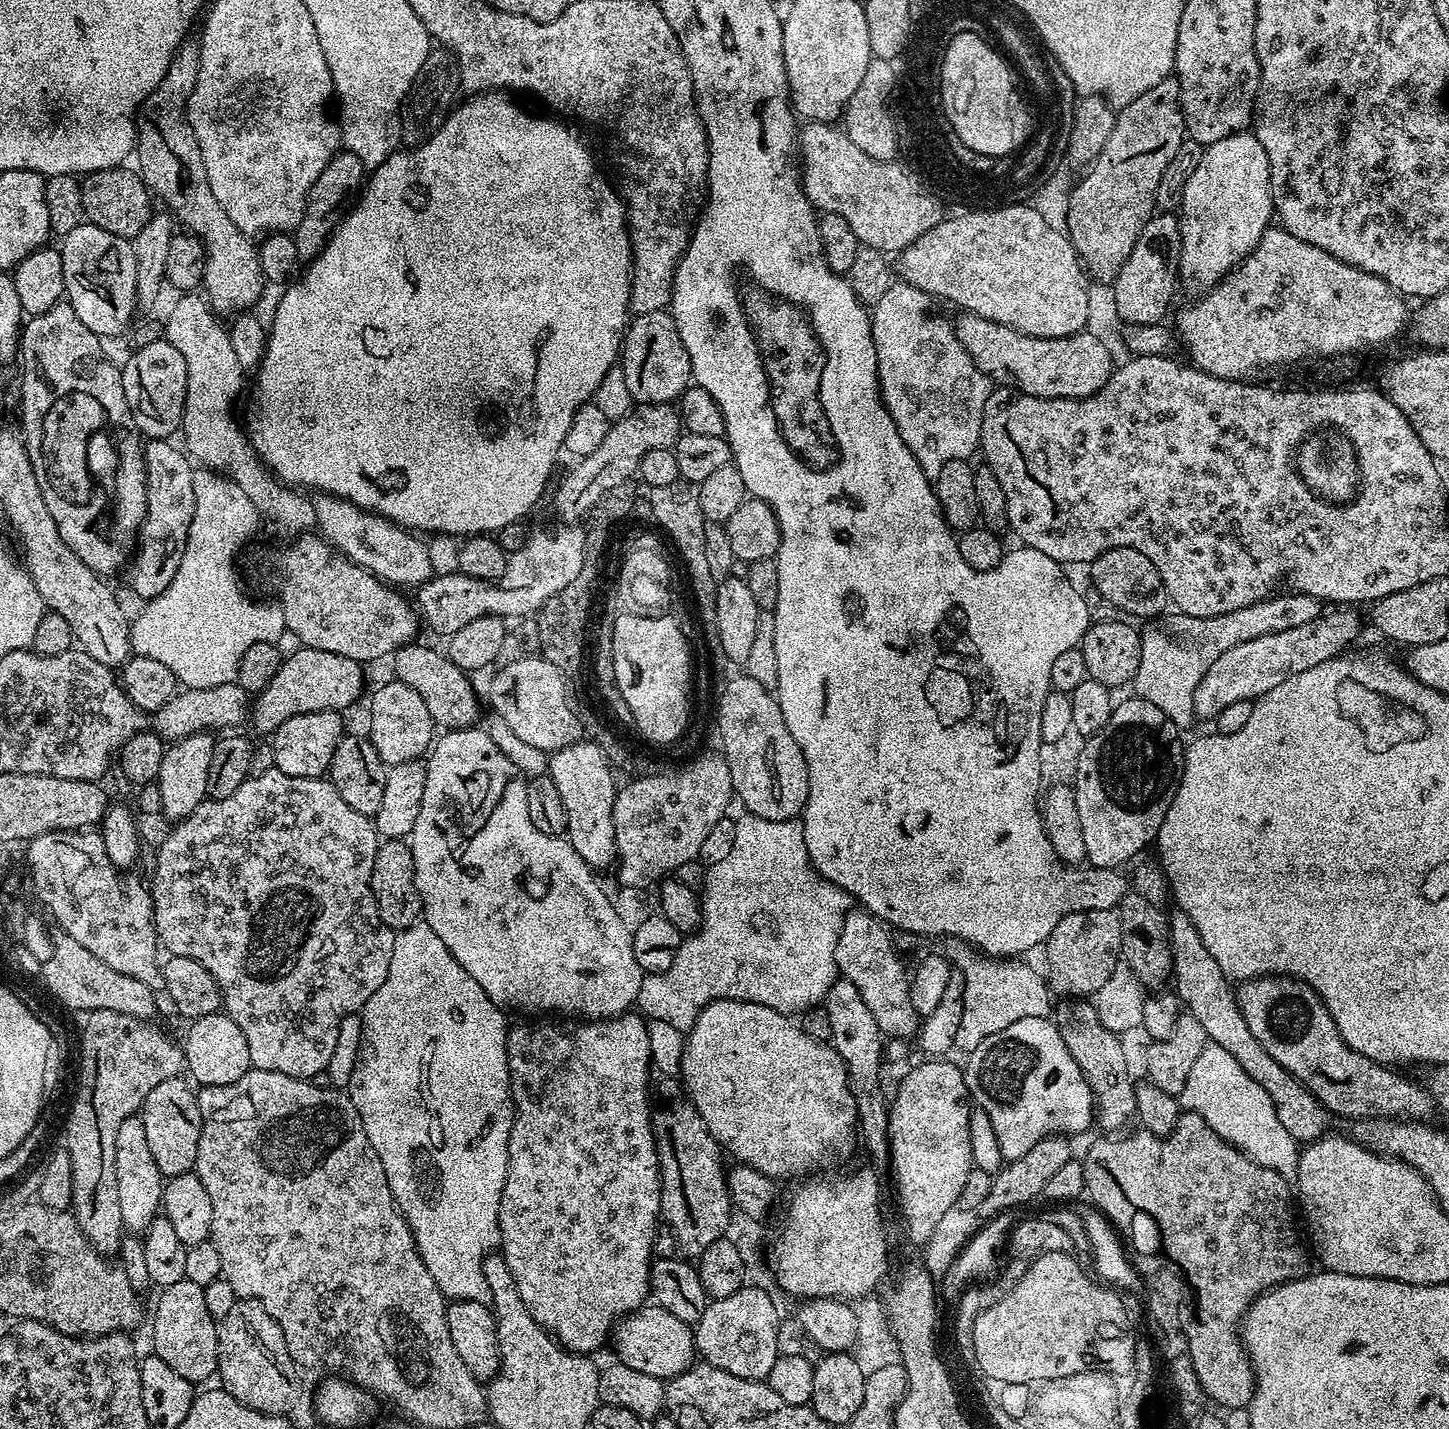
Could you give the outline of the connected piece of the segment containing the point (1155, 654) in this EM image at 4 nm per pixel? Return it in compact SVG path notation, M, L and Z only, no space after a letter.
M1286 592L1286 595L1280 595L1271 596L1267 600L1260 600L1242 610L1231 611L1230 614L1214 615L1210 618L1195 618L1194 615L1172 612L1163 620L1145 625L1145 629L1142 628L1140 632L1138 670L1135 671L1130 681L1130 688L1134 690L1133 695L1137 699L1148 701L1151 705L1157 706L1158 710L1166 714L1169 723L1175 725L1177 729L1185 730L1184 728L1188 727L1196 718L1193 708L1194 692L1209 666L1223 652L1230 650L1232 646L1254 640L1254 638L1262 635L1291 630L1291 628L1308 624L1308 622L1319 618L1324 612L1323 601L1314 598L1313 595L1304 595L1301 592Z

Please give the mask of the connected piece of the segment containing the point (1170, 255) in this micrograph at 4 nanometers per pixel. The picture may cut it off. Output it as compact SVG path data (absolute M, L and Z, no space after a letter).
M1172 212L1153 214L1142 226L1130 258L1122 262L1115 280L1111 281L1112 300L1125 325L1158 324L1165 319L1176 296L1180 271L1180 222Z

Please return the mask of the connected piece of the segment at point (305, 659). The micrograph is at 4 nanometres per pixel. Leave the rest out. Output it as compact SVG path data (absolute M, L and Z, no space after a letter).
M303 646L297 647L297 652L292 652L283 657L278 666L278 674L270 678L270 682L255 697L250 708L250 725L256 732L261 732L261 737L271 737L272 733L286 722L286 718L294 718L298 714L314 714L315 712L343 713L364 692L365 665L354 658L346 658L342 654L330 654L330 650L314 650Z

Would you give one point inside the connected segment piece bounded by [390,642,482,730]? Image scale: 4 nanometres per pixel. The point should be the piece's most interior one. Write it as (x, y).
(445, 688)

